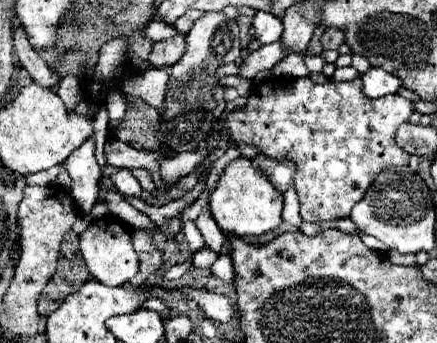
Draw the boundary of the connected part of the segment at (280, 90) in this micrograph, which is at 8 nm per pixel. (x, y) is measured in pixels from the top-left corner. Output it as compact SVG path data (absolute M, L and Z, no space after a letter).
M295 78L275 84L269 80L257 86L241 110L227 114L227 132L237 144L251 144L269 158L293 160L297 166L295 188L301 202L301 218L305 222L327 222L335 218L347 218L353 204L365 198L365 192L381 172L409 164L409 154L395 142L395 130L409 122L411 114L413 102L399 94L389 94L377 100L367 98L363 94L361 78L349 82L327 80L323 84L315 84L311 78Z

